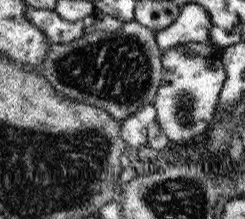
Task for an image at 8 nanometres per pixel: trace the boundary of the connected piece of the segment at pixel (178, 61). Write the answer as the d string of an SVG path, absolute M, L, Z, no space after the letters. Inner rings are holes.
M172 47L161 56L163 78L153 100L156 122L171 142L171 148L190 145L197 134L205 133L212 120L227 75L219 55L211 57L192 56L184 48Z

